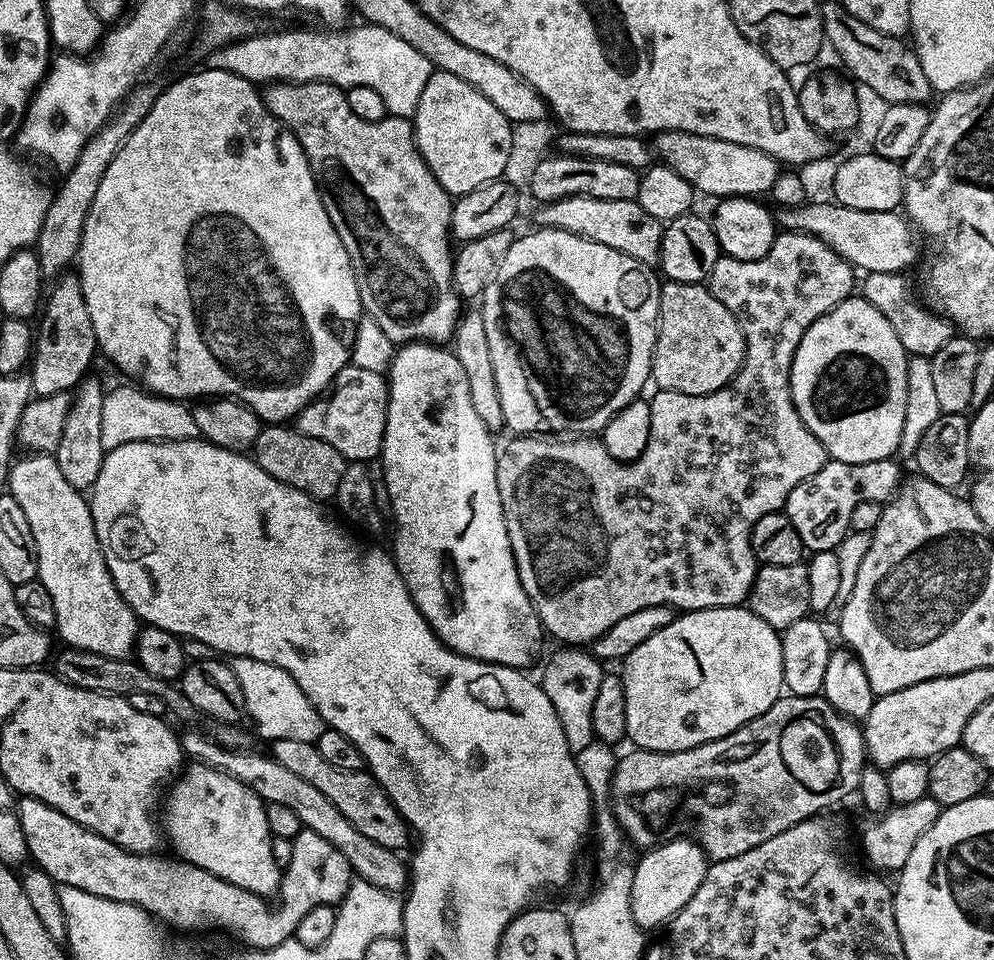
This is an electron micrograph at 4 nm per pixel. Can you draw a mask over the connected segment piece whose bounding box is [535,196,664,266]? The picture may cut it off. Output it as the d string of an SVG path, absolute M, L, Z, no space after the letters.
M571 196L543 205L536 216L536 224L545 228L557 228L588 236L602 246L610 246L622 254L630 254L638 262L649 266L660 259L660 243L664 229L661 221L655 220L636 200L607 200L589 196Z

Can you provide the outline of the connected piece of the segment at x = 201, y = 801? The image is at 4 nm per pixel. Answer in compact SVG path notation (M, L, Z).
M199 762L189 763L179 773L178 779L171 785L171 788L172 793L169 796L167 793L166 803L163 805L165 808L162 828L166 833L167 843L169 840L173 850L180 855L177 857L183 863L193 864L194 867L206 870L256 896L275 897L280 891L282 869L278 866L278 862L274 862L273 835L266 822L265 801L261 800L258 794L254 794L250 786L238 782L238 778L230 778L225 772Z

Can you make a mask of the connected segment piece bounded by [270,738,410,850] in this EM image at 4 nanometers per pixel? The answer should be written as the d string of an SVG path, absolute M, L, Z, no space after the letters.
M282 738L271 741L270 748L272 748L270 755L273 760L286 766L286 770L298 774L298 778L306 778L310 786L322 790L322 794L326 794L326 798L334 802L337 810L362 834L366 834L366 838L370 838L370 842L378 842L378 846L386 846L393 850L401 850L400 848L407 846L408 836L410 840L408 823L392 805L378 781L367 771L343 772L330 766L330 762L326 762L326 758L318 754L313 742L298 742L294 738Z

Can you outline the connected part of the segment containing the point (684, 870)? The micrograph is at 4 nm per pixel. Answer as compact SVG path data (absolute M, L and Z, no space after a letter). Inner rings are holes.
M669 839L655 848L645 851L644 856L633 867L632 914L641 930L667 925L694 898L694 890L702 886L710 863L699 843L688 840Z

